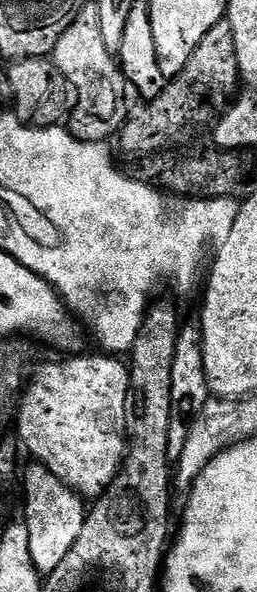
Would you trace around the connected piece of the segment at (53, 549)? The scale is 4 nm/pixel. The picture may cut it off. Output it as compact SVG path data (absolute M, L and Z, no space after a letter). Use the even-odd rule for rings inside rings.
M30 464L26 470L26 515L24 521L28 528L28 548L32 552L32 564L38 573L48 576L60 568L60 563L72 544L80 537L80 528L84 528L87 503L58 479L48 472L46 466ZM83 502L83 503L82 503Z

